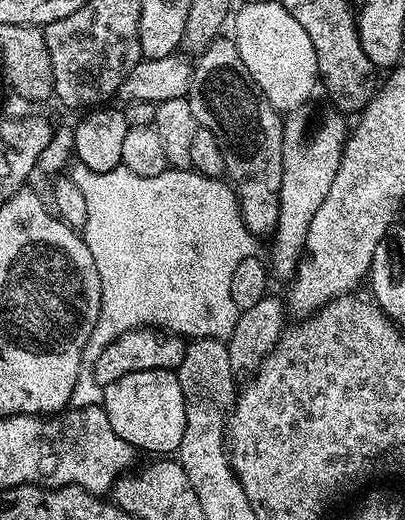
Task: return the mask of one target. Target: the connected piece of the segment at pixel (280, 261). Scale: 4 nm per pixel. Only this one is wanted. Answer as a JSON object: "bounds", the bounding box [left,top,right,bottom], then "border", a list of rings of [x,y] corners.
{"bounds":[271,114,347,277],"border":[[[332,114],[322,121],[321,128],[306,143],[304,121],[293,119],[297,117],[284,120],[285,144],[283,145],[281,204],[277,230],[271,236],[271,242],[273,242],[271,271],[274,276],[292,277],[297,272],[297,263],[305,253],[307,225],[311,225],[311,217],[315,217],[315,209],[323,205],[323,197],[327,197],[327,189],[331,189],[331,181],[335,181],[335,173],[339,173],[339,161],[345,148],[347,126],[345,127],[344,121],[341,120],[344,118],[340,114]]]}

